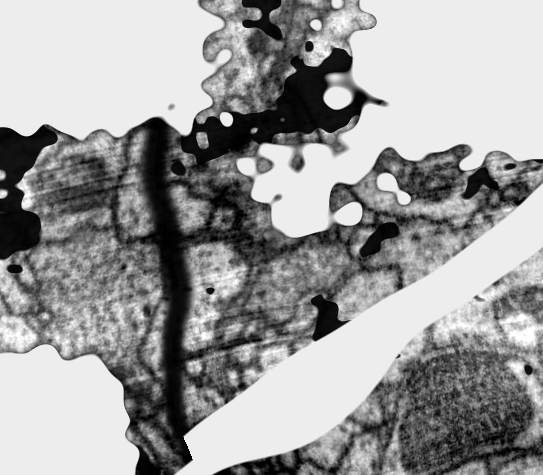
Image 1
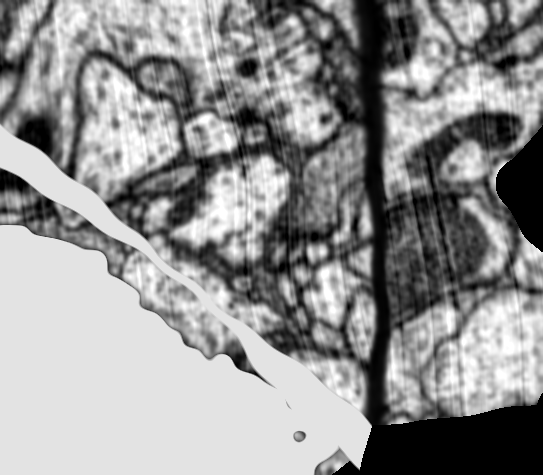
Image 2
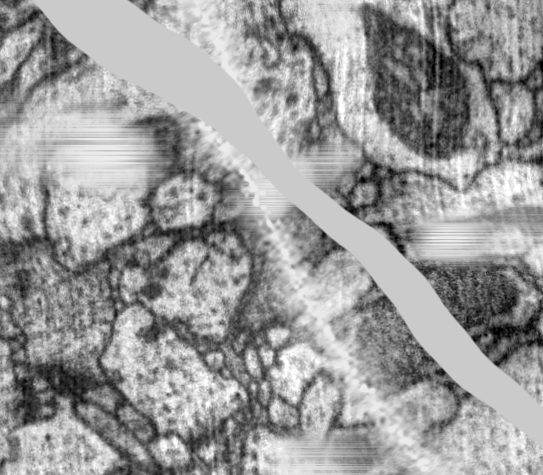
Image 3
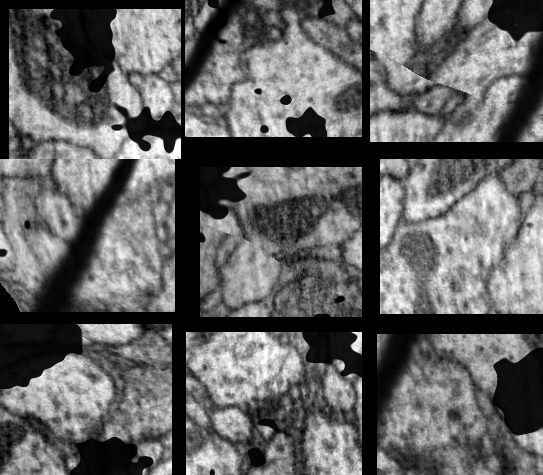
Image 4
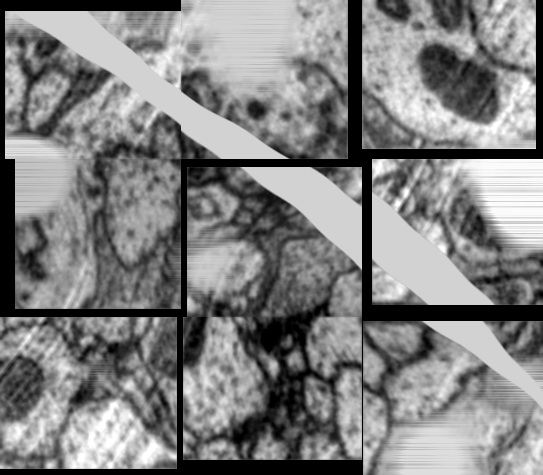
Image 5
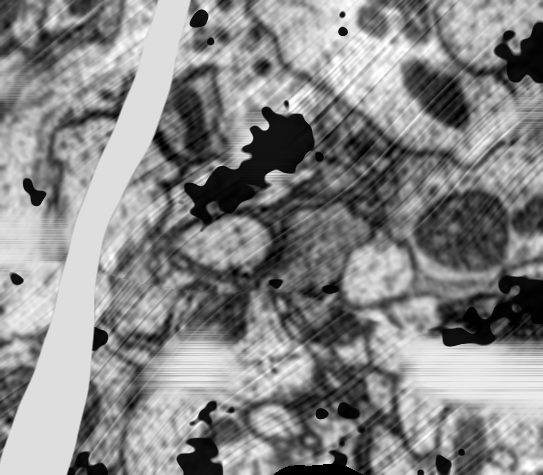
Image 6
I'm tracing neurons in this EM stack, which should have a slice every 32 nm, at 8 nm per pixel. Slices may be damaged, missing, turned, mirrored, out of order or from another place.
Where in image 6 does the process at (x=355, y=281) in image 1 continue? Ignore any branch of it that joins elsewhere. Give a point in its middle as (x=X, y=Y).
(x=377, y=270)

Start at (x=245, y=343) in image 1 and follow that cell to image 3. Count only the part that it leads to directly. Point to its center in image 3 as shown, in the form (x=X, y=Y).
(x=267, y=355)

